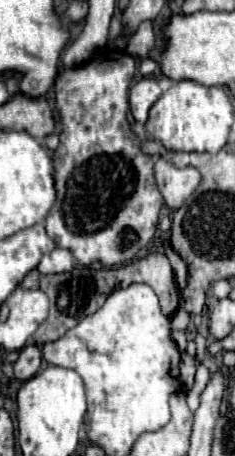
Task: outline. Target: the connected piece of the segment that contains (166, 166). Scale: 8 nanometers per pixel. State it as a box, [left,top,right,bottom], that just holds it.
[155,157,201,209]

